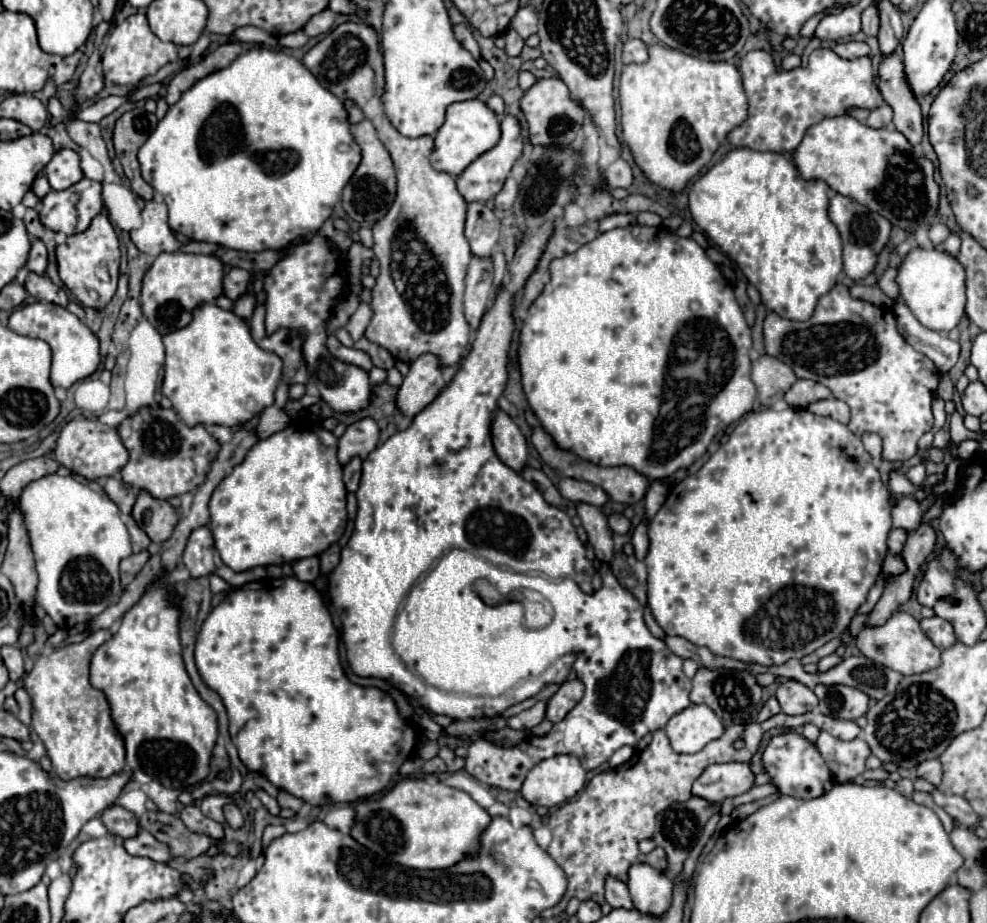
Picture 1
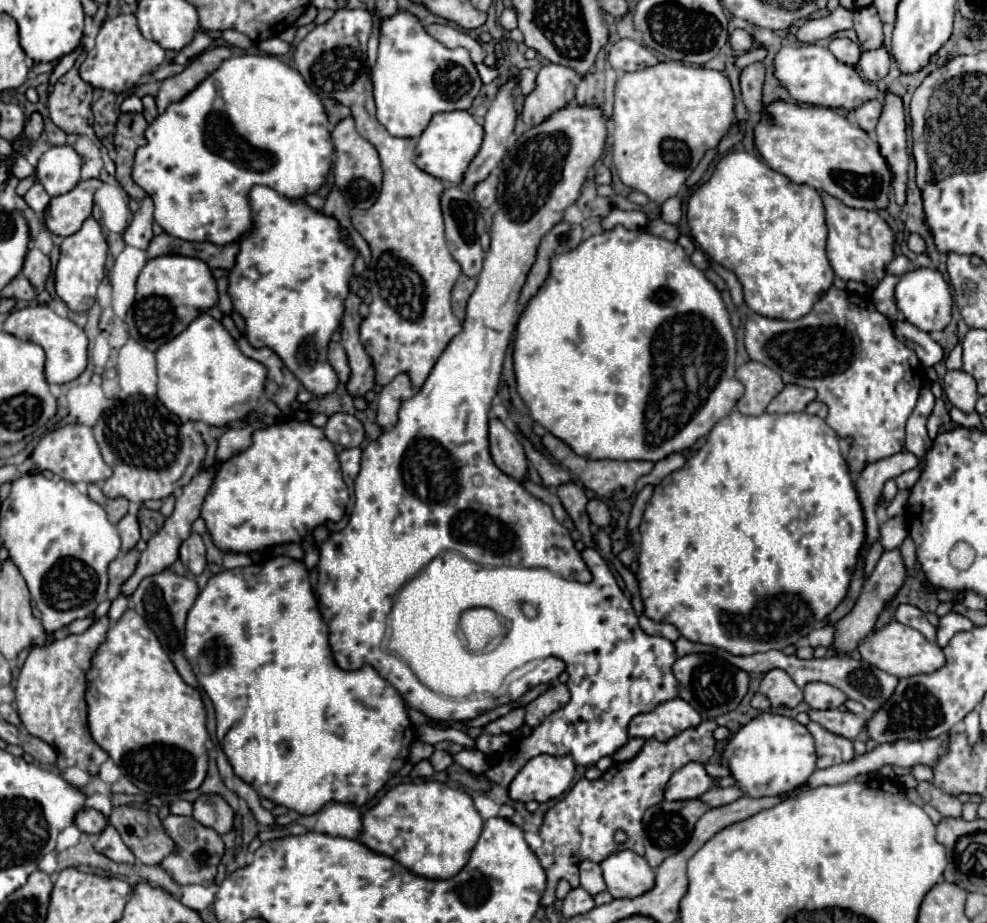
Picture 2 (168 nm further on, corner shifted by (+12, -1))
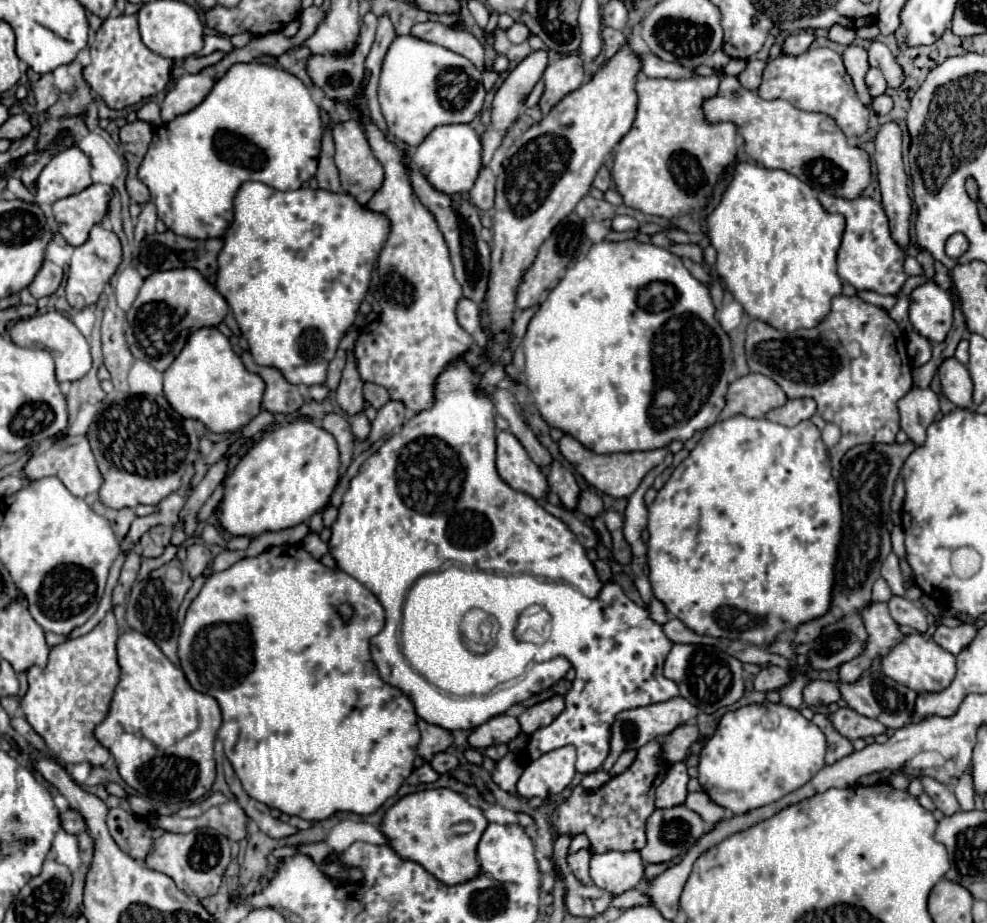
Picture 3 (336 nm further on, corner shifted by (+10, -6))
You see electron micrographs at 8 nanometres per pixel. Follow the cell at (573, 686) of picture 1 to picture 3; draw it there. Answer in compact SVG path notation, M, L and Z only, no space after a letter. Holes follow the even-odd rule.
M554 695L546 701L542 701L542 703L536 703L536 705L528 707L524 713L520 713L520 717L518 717L520 729L526 735L532 735L532 731L550 725L562 711L564 711L564 697Z

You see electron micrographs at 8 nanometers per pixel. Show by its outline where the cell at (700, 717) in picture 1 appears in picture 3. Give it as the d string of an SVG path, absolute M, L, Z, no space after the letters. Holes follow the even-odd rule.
M674 697L670 701L662 701L662 703L654 703L654 705L646 705L646 707L636 707L636 709L626 709L626 711L618 713L616 721L610 727L610 753L608 753L602 769L610 771L614 761L620 757L620 753L630 751L630 749L638 751L648 741L662 737L662 735L668 735L672 729L676 729L682 723L692 721L696 715L698 715L696 705L692 705L684 697Z

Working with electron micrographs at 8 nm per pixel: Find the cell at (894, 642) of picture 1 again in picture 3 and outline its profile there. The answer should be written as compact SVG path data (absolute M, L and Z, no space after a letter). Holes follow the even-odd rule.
M908 635L900 645L896 645L896 649L892 649L892 653L888 653L888 657L882 659L882 671L886 677L908 685L916 693L940 693L956 675L956 657L922 635Z

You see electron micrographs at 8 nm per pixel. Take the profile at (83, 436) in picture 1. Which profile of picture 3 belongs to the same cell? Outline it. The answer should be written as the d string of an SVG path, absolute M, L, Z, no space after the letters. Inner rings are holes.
M64 437L58 443L54 443L46 453L40 453L36 457L32 457L26 465L24 465L24 475L34 481L34 479L42 479L42 477L58 477L76 497L86 497L90 493L98 493L100 485L102 485L102 477L100 471L96 467L92 449L88 445L86 437Z

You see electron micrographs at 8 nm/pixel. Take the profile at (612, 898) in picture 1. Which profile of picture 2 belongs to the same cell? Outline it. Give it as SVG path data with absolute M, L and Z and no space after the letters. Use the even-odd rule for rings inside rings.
M584 860L580 864L580 886L590 894L596 896L600 892L606 892L606 882L602 878L602 870L596 862Z

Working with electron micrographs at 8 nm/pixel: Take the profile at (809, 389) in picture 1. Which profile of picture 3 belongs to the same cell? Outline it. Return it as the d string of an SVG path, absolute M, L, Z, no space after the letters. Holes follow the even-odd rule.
M790 399L782 407L768 411L766 419L792 427L804 419L810 419L814 413L816 413L816 401L812 401L812 399Z

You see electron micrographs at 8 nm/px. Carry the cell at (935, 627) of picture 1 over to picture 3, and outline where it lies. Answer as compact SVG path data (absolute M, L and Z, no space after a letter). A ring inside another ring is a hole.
M896 595L888 601L888 605L890 605L890 615L898 625L908 625L920 633L926 633L928 629L926 615L918 605L914 605L912 601L904 597L896 597Z

